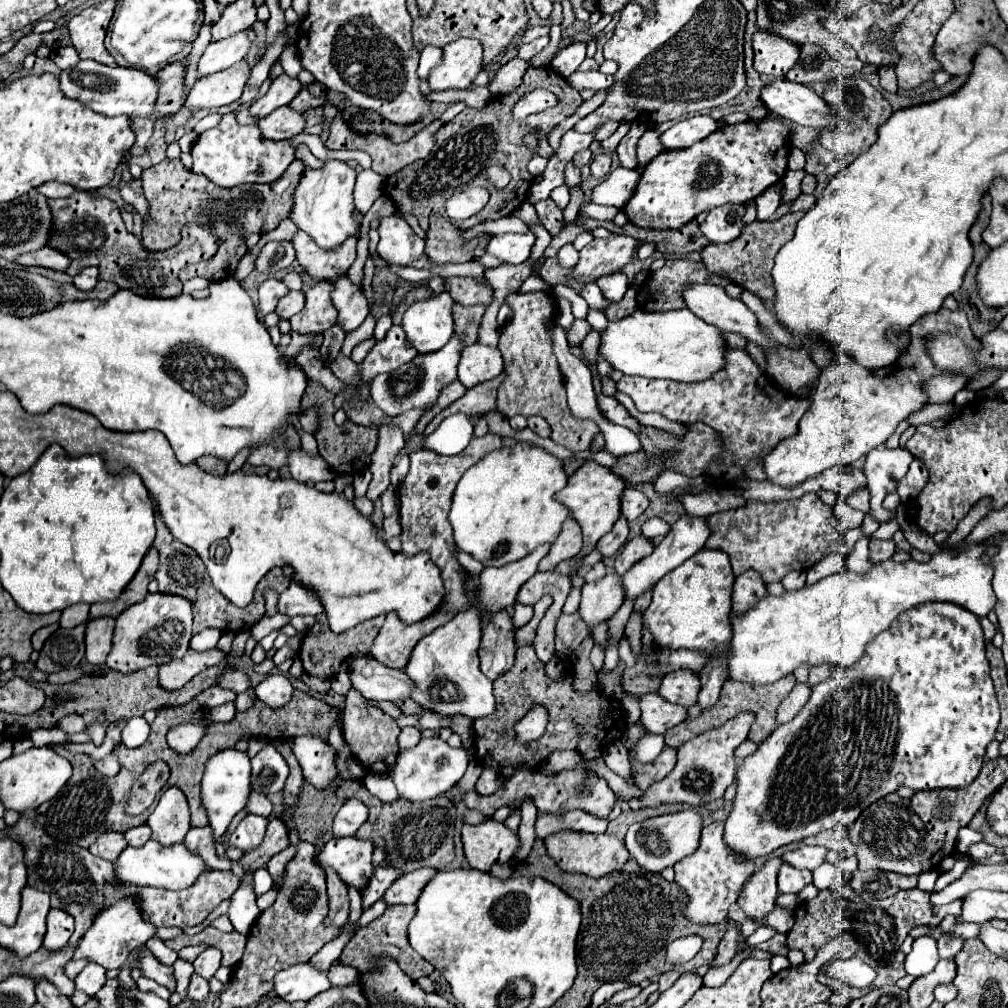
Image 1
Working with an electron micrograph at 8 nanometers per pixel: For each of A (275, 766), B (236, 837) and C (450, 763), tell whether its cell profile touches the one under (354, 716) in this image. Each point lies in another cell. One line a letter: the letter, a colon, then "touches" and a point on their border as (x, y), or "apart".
A: apart
B: apart
C: touches (395, 762)

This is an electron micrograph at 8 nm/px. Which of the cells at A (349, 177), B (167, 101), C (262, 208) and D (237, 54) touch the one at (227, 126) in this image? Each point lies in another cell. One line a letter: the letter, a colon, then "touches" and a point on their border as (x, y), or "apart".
A: touches (335, 159)
B: apart
C: touches (240, 183)
D: apart

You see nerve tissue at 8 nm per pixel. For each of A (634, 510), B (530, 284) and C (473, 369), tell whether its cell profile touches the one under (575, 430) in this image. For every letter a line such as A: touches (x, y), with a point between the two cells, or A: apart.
A: apart
B: touches (533, 291)
C: touches (502, 359)

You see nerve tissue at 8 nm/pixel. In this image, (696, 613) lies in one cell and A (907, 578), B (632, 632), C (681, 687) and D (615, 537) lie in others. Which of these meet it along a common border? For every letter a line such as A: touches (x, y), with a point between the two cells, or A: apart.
A: touches (730, 647)
B: touches (641, 620)
C: touches (700, 686)
D: apart

